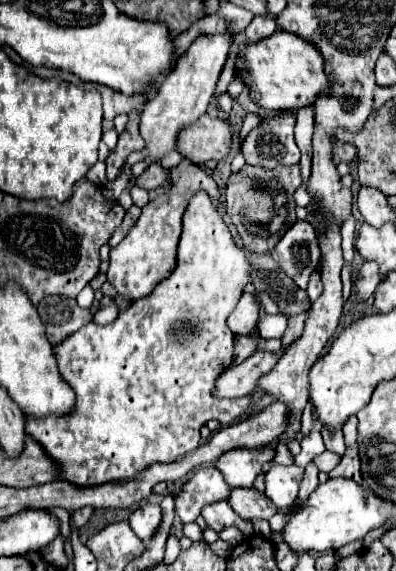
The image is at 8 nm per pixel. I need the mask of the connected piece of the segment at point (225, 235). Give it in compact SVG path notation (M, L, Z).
M198 192L196 196L192 196L186 212L184 212L184 228L182 228L182 236L180 236L180 244L178 244L178 256L176 256L176 266L170 272L168 278L160 280L156 284L156 288L150 292L150 296L144 296L140 300L134 300L128 310L120 312L118 318L112 324L106 326L98 326L98 324L86 324L84 328L80 328L80 332L74 332L72 336L68 336L68 340L64 340L64 344L56 346L56 360L58 360L58 368L62 372L62 378L72 386L72 390L76 392L76 412L72 412L72 416L46 416L46 418L26 418L26 432L30 436L34 436L34 440L38 440L44 450L48 452L50 458L54 458L58 462L58 466L62 468L62 478L70 480L72 484L84 484L84 486L94 486L94 484L104 484L110 480L130 480L136 476L138 470L154 464L154 462L174 462L180 456L196 450L200 446L200 428L208 422L208 420L218 420L222 426L228 426L232 422L236 422L240 416L246 414L246 410L252 404L252 396L244 396L244 398L216 398L212 394L218 376L222 374L222 370L230 368L230 364L234 362L234 342L236 342L236 334L228 328L226 320L228 314L236 308L242 290L246 284L250 284L252 278L252 264L246 258L246 250L236 246L228 224L222 220L218 208L212 204L210 196L206 192Z

